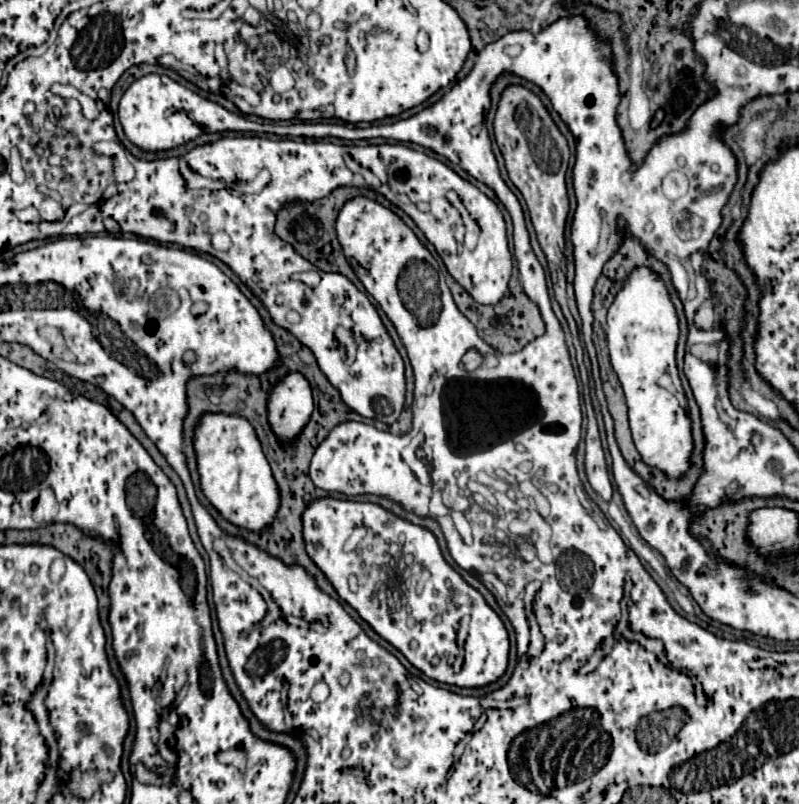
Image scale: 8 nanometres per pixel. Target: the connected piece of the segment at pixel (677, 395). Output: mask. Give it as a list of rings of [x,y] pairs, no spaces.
[[[641,267],[629,275],[609,307],[605,333],[613,369],[627,397],[635,447],[647,465],[675,479],[689,467],[689,453],[693,449],[691,421],[687,411],[681,411],[687,407],[687,399],[675,365],[679,321],[665,285],[651,269]]]

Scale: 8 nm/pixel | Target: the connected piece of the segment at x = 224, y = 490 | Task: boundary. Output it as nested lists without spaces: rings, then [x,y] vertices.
[[[209,411],[209,415],[201,415],[193,429],[193,449],[197,455],[201,489],[219,515],[247,531],[265,531],[265,527],[273,523],[273,515],[277,515],[280,495],[253,425],[241,419],[241,415]]]

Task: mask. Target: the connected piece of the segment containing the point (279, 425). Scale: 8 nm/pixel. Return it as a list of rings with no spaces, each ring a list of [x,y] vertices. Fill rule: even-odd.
[[[297,371],[287,373],[269,389],[269,427],[279,443],[281,439],[297,439],[313,409],[309,381]]]

